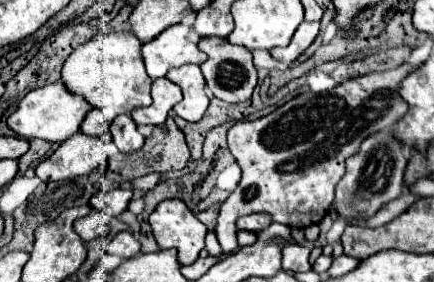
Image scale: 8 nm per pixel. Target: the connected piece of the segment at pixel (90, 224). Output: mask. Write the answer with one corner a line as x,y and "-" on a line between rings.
91,211
87,217
81,217
75,221
75,231
81,235
83,241
91,241
95,237
103,237
103,235
109,235
111,227
111,217
109,215
103,215
101,211

